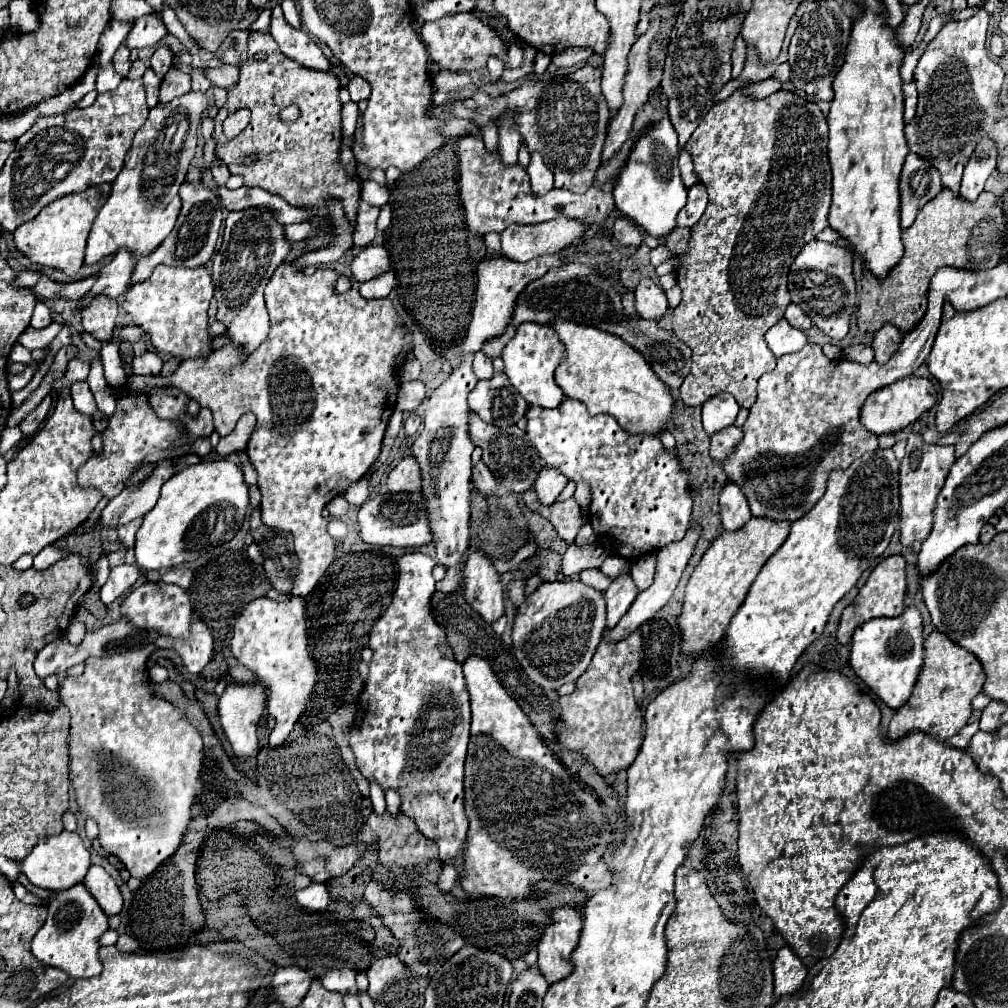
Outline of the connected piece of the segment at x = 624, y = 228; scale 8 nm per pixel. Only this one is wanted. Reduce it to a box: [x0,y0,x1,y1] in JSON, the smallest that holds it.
[612,216,642,246]

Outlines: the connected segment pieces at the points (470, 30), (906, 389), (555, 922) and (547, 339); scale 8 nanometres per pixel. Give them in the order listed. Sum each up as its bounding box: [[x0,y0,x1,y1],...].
[[420,12,506,72],[860,376,936,434],[538,906,580,984],[502,324,566,408]]

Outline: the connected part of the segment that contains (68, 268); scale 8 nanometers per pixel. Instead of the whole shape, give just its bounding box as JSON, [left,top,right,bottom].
[14,184,112,276]

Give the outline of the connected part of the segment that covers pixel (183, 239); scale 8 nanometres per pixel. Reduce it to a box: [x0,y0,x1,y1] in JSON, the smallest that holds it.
[132,180,222,284]

